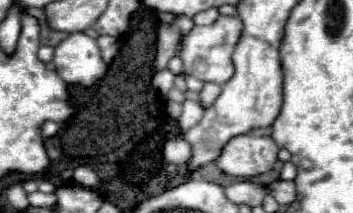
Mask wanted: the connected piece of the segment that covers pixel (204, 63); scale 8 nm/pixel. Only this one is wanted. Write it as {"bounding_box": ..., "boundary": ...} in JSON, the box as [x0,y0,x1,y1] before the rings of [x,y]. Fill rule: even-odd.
{"bounding_box":[179,16,241,84],"boundary":[[[219,16],[209,26],[193,26],[191,32],[181,38],[179,58],[183,60],[185,72],[203,82],[225,84],[229,76],[233,76],[231,54],[237,44],[237,32],[241,32],[241,20],[237,20],[237,16]]]}

